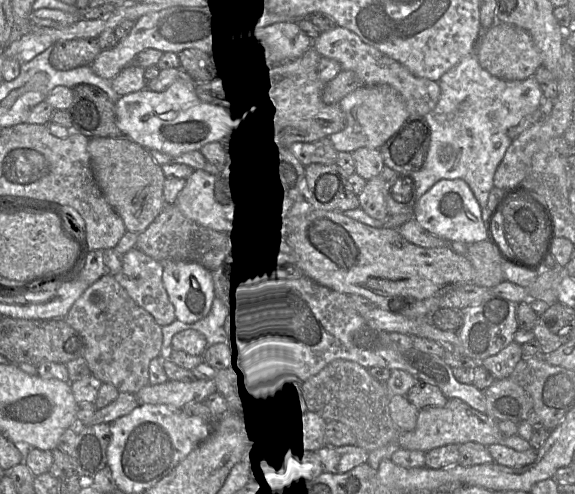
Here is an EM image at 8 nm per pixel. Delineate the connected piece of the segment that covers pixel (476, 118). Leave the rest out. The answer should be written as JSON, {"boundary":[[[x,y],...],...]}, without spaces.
{"boundary":[[[476,51],[465,56],[456,66],[442,75],[438,81],[441,94],[436,107],[424,118],[431,129],[431,142],[423,167],[409,176],[416,187],[417,198],[420,199],[436,182],[442,179],[464,180],[478,200],[482,219],[489,215],[488,198],[494,187],[494,174],[513,140],[507,134],[525,116],[540,108],[543,92],[534,76],[521,81],[505,81],[491,75],[480,65]]]}

